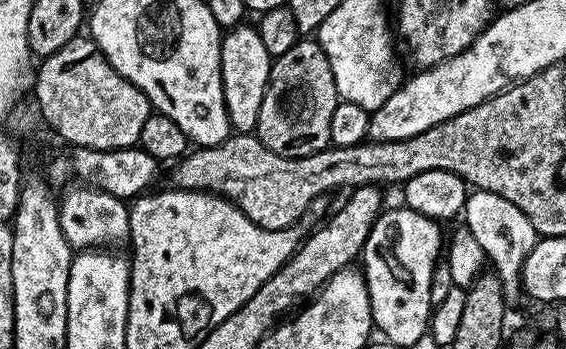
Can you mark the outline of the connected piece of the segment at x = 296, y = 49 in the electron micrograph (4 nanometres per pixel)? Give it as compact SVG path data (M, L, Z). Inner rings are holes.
M300 39L285 51L285 55L272 60L265 99L261 99L258 139L277 155L313 155L331 145L329 122L339 102L333 70L325 51L315 39Z

